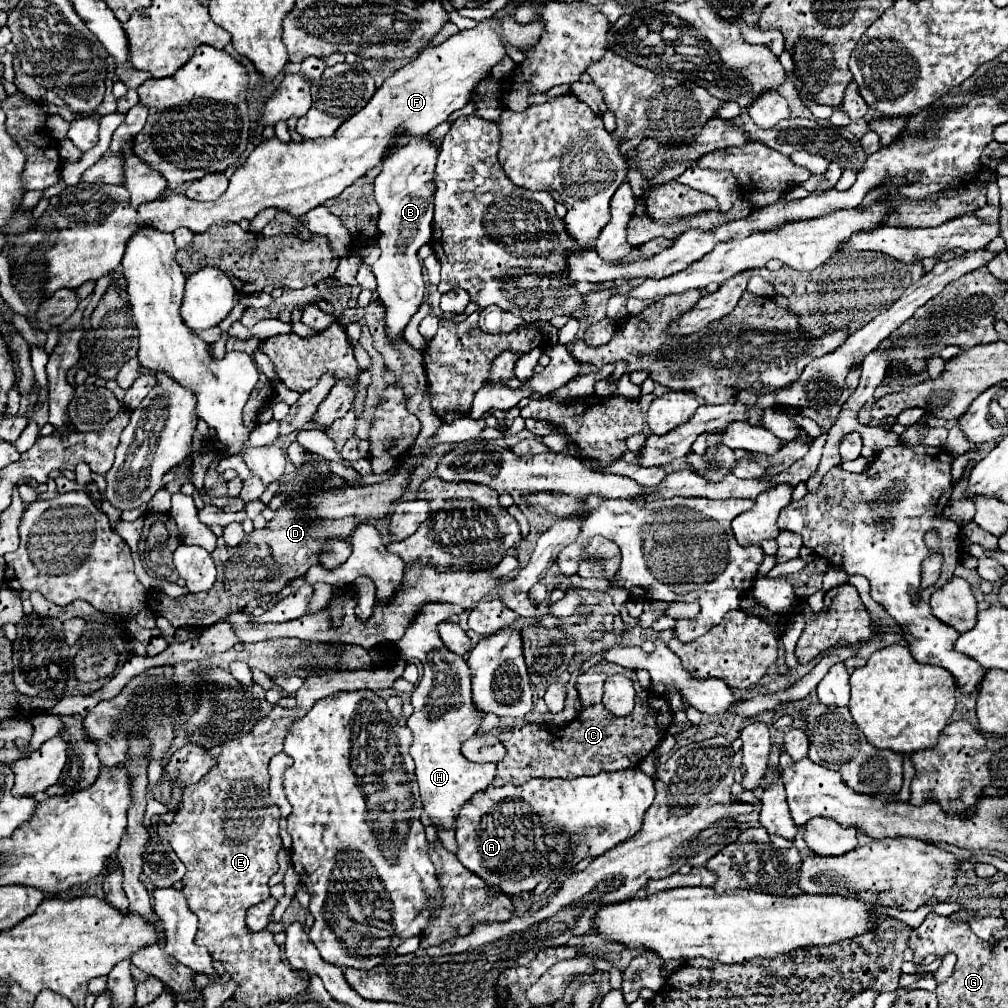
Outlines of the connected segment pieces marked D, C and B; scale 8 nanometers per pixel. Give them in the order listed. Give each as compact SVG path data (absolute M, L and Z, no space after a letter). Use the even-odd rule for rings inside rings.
M419 368L419 372L413 372L413 370L407 370L405 376L395 376L397 378L397 384L401 386L403 394L407 396L407 408L417 414L417 418L421 420L421 434L417 436L415 440L415 446L409 450L409 456L413 460L409 460L407 464L403 464L397 474L387 480L387 482L381 482L381 484L373 484L373 486L357 486L357 488L351 488L351 486L345 486L343 490L329 490L329 492L319 492L319 494L299 494L297 498L287 498L283 502L283 506L275 512L275 518L271 522L267 522L267 526L263 530L253 530L251 534L247 534L241 544L237 546L227 546L223 540L219 540L217 548L213 550L213 562L217 566L217 580L215 580L215 586L209 590L209 592L199 592L199 594L183 594L179 598L169 598L165 594L151 594L149 596L149 608L155 612L155 616L165 616L175 628L207 628L215 622L219 622L221 618L225 618L227 614L231 612L239 612L247 606L247 602L255 600L255 598L261 598L265 594L277 594L287 582L291 582L293 578L297 576L303 576L305 574L305 566L307 570L311 566L317 566L321 564L319 562L319 550L321 546L325 544L327 538L339 538L339 540L345 540L353 528L359 524L359 522L365 522L369 518L383 518L389 514L389 506L393 502L397 502L401 498L401 494L405 492L407 484L409 484L409 472L421 464L423 460L423 454L429 454L427 452L421 452L421 446L425 444L425 440L429 436L435 434L435 428L439 426L439 416L435 414L435 410L431 408L429 404L429 392L427 392L427 382L425 382L425 370Z
M601 660L597 666L577 678L577 690L583 710L567 726L553 728L547 724L525 724L523 728L505 728L499 732L499 740L507 748L507 756L497 764L497 774L493 780L495 786L501 786L505 782L523 784L531 778L577 778L595 776L603 770L627 770L633 768L649 752L653 752L653 748L667 734L673 712L665 698L661 698L653 690L643 690L639 686L635 670ZM607 674L623 674L633 680L637 696L635 708L629 716L615 716L603 706L601 698Z
M409 136L407 144L389 146L383 156L383 168L375 178L375 202L379 204L379 234L381 248L379 260L371 266L377 278L377 296L387 308L387 336L397 338L403 334L409 318L419 310L425 282L421 276L421 262L417 250L431 242L433 224L433 194L435 194L435 162L439 148L429 136Z

